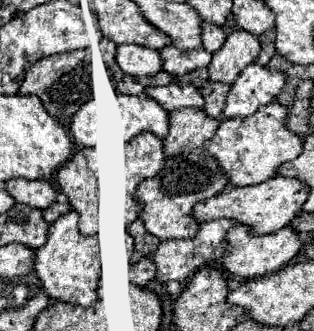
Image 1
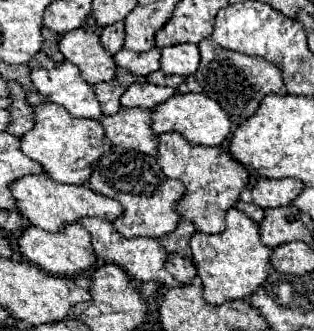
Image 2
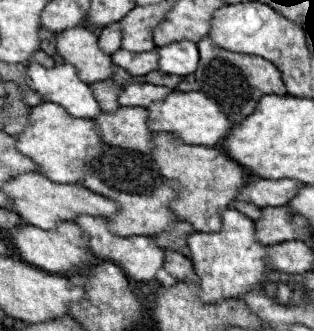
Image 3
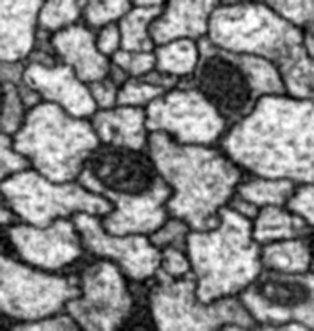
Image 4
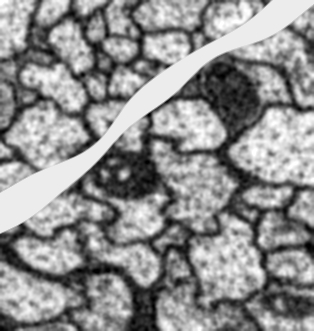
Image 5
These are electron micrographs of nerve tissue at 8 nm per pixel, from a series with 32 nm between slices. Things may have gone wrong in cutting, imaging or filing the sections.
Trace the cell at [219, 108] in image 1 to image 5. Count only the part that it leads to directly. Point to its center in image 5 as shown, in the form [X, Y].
[95, 84]

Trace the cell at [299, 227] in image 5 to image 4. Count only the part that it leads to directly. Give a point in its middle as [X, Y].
[273, 224]

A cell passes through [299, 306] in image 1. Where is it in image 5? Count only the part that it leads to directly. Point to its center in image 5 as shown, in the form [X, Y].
[24, 297]

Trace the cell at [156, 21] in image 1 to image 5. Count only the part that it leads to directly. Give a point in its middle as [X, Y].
[116, 14]

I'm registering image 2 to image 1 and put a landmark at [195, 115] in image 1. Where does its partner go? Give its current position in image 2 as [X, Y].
[129, 115]

